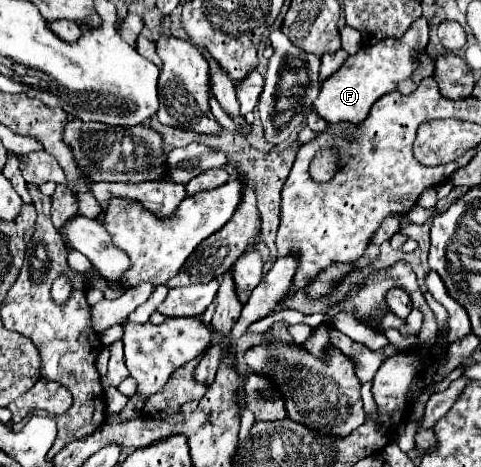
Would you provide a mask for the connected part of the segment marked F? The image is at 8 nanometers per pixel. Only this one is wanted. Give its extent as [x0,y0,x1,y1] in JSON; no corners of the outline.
[314,18,428,124]

